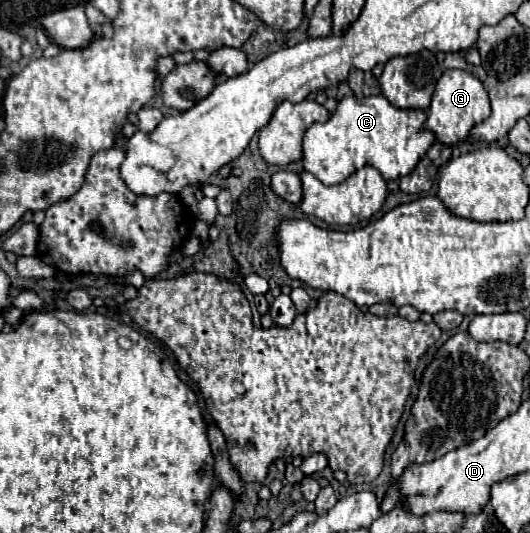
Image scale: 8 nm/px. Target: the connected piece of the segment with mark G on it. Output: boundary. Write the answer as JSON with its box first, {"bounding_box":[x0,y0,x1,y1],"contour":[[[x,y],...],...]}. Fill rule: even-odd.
{"bounding_box":[425,69,491,145],"contour":[[[449,69],[437,81],[431,105],[427,109],[429,117],[425,121],[425,129],[433,131],[437,141],[443,141],[445,145],[453,145],[457,141],[465,141],[473,125],[487,119],[489,113],[491,113],[489,95],[483,83],[479,81],[479,77],[463,69]]]}

